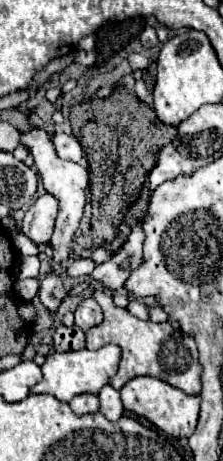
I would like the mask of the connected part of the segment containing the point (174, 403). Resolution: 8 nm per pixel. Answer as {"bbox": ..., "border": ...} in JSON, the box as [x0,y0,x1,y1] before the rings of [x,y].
{"bbox":[121,377,201,437],"border":[[[135,377],[127,381],[121,389],[121,401],[125,411],[135,413],[139,417],[145,417],[151,425],[161,429],[169,437],[191,437],[197,421],[199,421],[199,405],[201,397],[199,395],[187,395],[181,389],[175,389],[173,385],[155,379],[155,377]]]}

